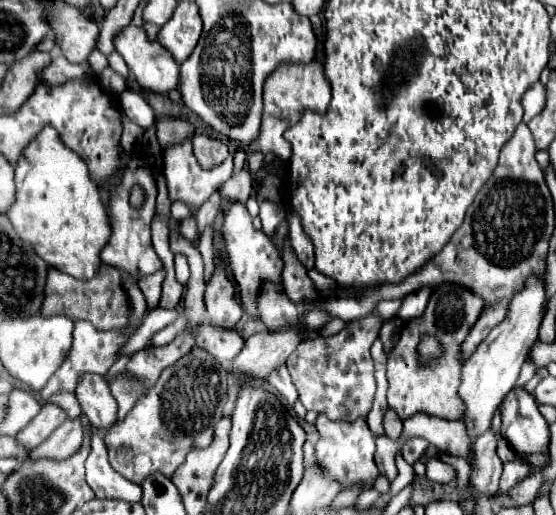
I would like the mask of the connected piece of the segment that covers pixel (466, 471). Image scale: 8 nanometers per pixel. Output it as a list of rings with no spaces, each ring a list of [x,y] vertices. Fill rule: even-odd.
[[[437,449],[438,457],[454,466],[456,468],[456,472],[458,472],[458,490],[460,490],[460,496],[462,496],[462,490],[464,490],[464,486],[468,486],[466,482],[470,482],[470,466],[466,464],[466,462],[462,462],[460,458],[454,456],[448,452],[441,451]]]

